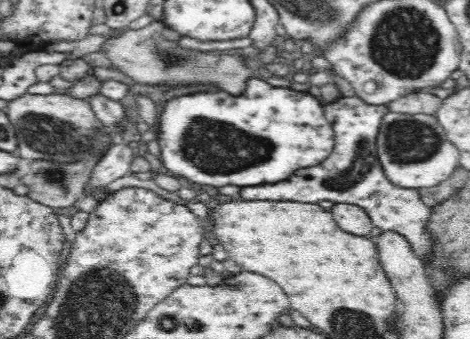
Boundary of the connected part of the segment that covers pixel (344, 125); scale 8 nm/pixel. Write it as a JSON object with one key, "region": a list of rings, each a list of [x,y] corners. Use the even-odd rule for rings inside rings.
{"region":[[[355,95],[352,97],[340,96],[331,103],[325,102],[322,110],[324,119],[330,124],[333,132],[331,154],[318,164],[296,171],[294,176],[290,176],[290,180],[284,180],[280,184],[272,184],[272,186],[266,186],[266,188],[240,188],[238,198],[240,200],[274,200],[274,202],[276,200],[292,200],[292,202],[310,202],[310,204],[318,202],[318,200],[330,200],[330,202],[358,204],[366,211],[376,228],[381,228],[383,232],[393,232],[400,235],[420,260],[428,262],[432,252],[434,252],[434,246],[436,246],[434,244],[434,234],[428,230],[428,220],[430,220],[432,210],[420,200],[416,189],[399,188],[395,187],[394,184],[387,183],[384,180],[382,169],[378,166],[378,160],[376,160],[375,134],[378,133],[382,116],[388,112],[387,107],[385,105],[367,105],[362,103]]]}

